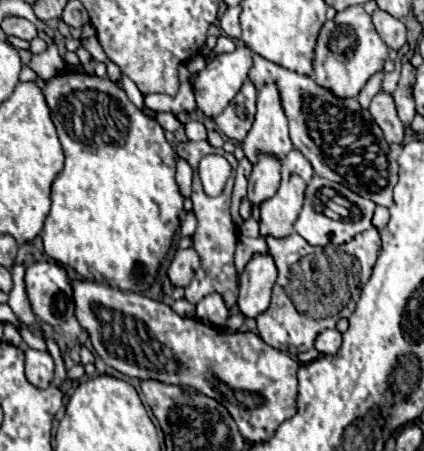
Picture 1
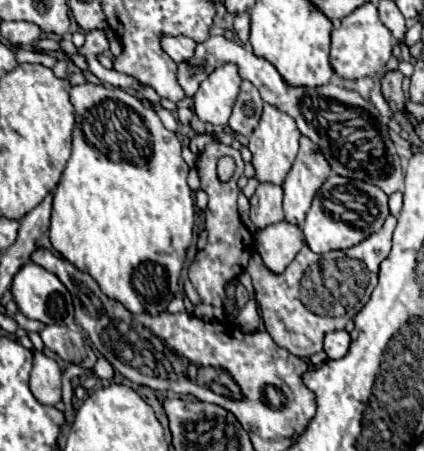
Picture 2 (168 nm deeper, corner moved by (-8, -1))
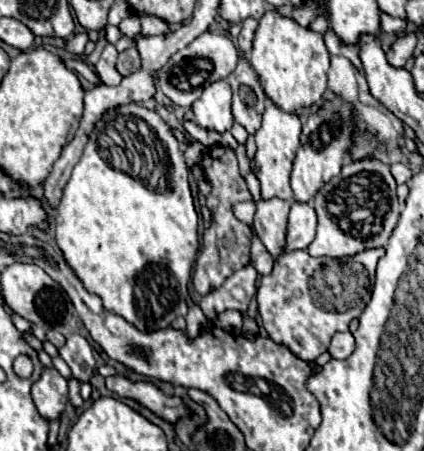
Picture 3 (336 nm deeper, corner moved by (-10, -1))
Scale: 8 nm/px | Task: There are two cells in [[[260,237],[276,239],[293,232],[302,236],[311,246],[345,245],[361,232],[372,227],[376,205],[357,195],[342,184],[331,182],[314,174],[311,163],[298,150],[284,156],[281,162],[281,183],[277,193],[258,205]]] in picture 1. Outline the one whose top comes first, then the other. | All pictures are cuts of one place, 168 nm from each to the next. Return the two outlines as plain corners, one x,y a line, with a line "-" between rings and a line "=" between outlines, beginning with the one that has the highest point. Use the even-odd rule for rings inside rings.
291,150
287,156
283,157
281,162
281,183
277,193
258,205
260,209
258,224
261,238
280,239
290,236
294,232
294,223
301,213
306,186
312,176
314,176
314,170
311,163
298,150
=
314,174
306,186
304,204
294,223
294,232
311,246
345,245
354,236
372,227
375,208
376,205
371,200
362,198
342,184

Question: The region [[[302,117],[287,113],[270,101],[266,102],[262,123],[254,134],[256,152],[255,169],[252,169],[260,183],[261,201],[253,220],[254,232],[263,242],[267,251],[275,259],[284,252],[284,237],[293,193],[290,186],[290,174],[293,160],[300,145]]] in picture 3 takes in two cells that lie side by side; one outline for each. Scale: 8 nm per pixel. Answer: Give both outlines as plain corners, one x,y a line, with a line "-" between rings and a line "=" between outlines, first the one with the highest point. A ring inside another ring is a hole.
270,101
266,102
262,123
254,134
256,152
255,169
252,169
260,183
260,194
263,199
279,197
292,202
293,193
290,186
290,174
293,160
300,145
302,117
287,113
=
273,197
257,203
253,220
254,232
263,242
267,251
275,259
284,252
284,237
291,202

